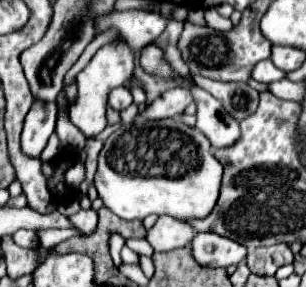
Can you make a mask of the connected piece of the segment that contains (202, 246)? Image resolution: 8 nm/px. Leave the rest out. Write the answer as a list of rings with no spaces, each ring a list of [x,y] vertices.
[[[197,234],[193,238],[193,256],[197,256],[199,264],[211,266],[211,268],[227,268],[231,264],[239,266],[247,262],[247,248],[237,244],[235,240],[227,240],[219,234]]]

